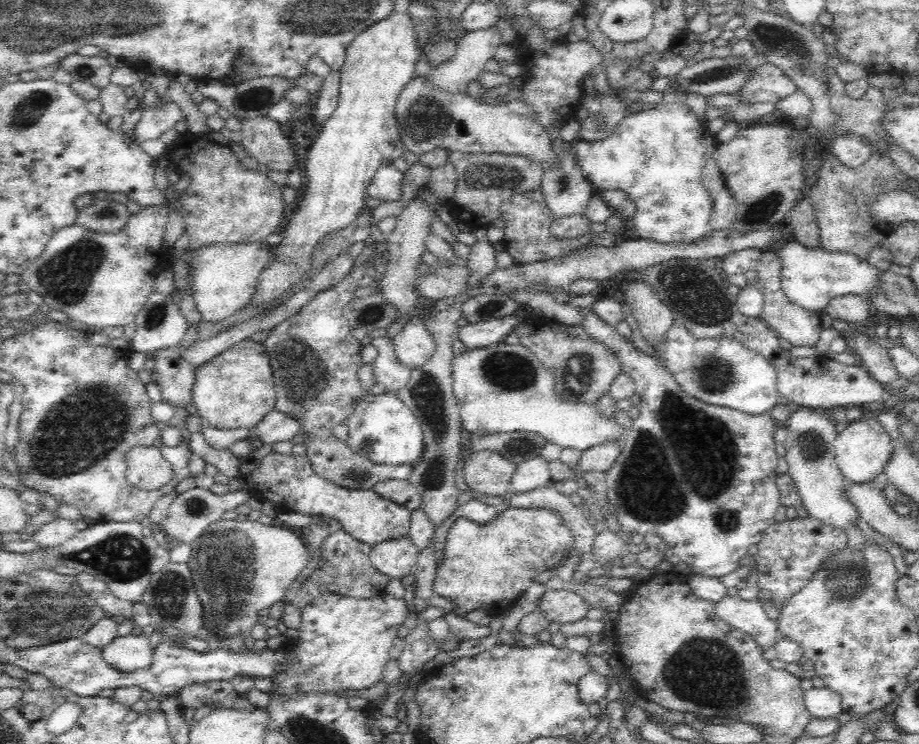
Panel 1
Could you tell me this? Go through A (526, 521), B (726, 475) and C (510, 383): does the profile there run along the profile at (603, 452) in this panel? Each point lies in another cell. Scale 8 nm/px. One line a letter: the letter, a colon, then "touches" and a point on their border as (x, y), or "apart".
A: apart
B: touches (615, 457)
C: touches (601, 443)

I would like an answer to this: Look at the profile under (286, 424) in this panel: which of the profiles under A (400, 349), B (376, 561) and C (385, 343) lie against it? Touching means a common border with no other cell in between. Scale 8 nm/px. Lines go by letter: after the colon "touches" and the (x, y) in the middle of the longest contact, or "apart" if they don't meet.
A: apart
B: apart
C: apart

